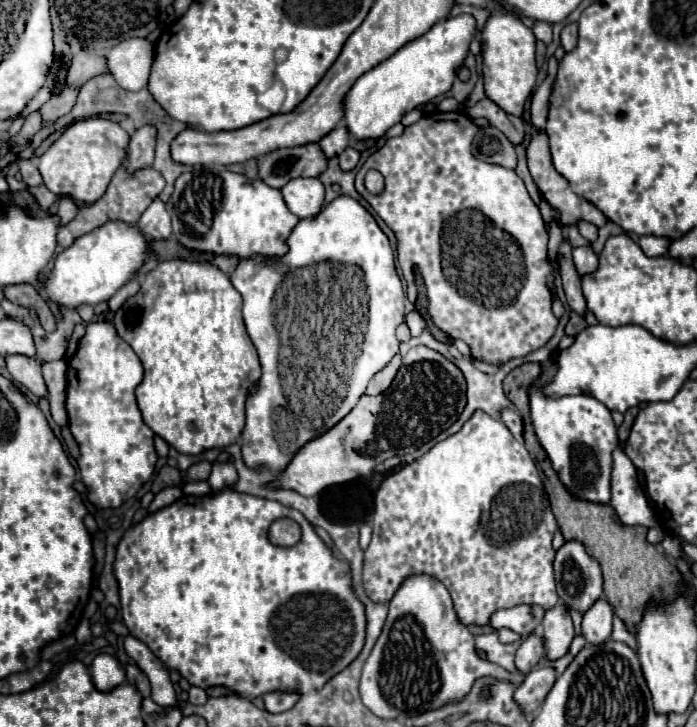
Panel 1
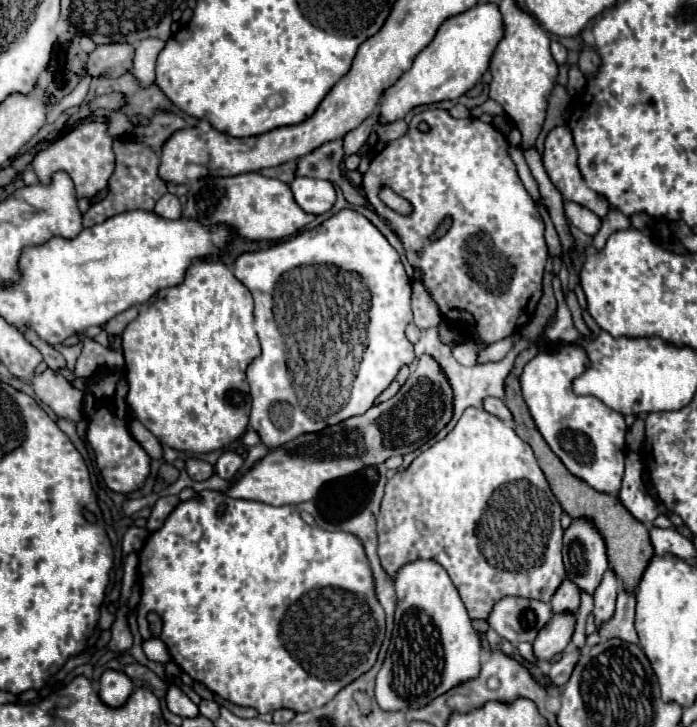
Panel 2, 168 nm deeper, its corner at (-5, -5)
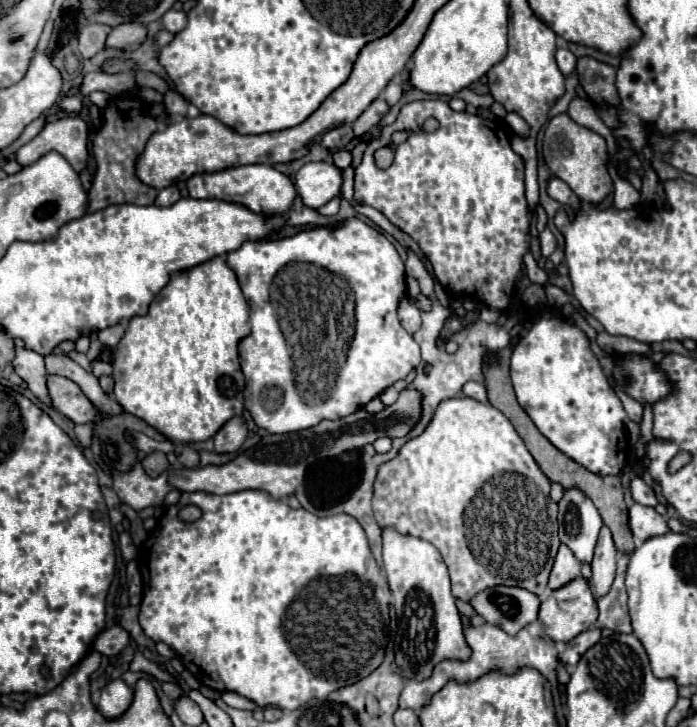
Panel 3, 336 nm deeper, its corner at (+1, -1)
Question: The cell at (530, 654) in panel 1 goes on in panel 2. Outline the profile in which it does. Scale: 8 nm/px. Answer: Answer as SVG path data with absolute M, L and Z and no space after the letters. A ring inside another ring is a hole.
M554 613L548 625L540 629L536 641L534 641L534 653L538 659L548 661L554 655L562 653L566 645L572 639L576 625L576 615L574 613Z

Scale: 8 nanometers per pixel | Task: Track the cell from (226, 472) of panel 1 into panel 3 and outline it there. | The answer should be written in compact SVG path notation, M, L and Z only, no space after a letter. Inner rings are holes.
M232 417L216 435L214 435L214 451L216 453L236 453L246 439L246 423L242 417Z

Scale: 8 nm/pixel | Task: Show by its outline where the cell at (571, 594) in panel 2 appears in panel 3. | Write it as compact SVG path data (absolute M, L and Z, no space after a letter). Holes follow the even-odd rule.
M560 545L560 551L556 555L552 573L550 573L550 589L560 589L566 583L574 581L580 577L580 565L578 561L574 561L574 555L570 553L570 549L566 549L566 545Z

